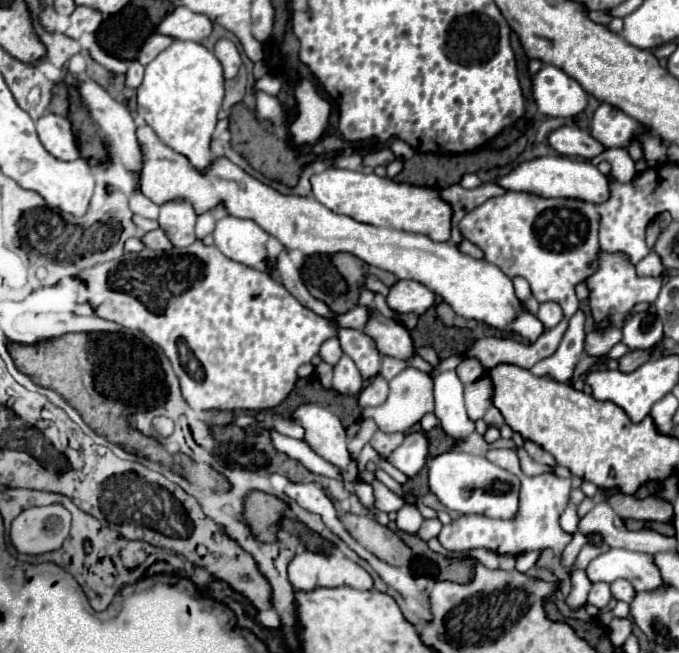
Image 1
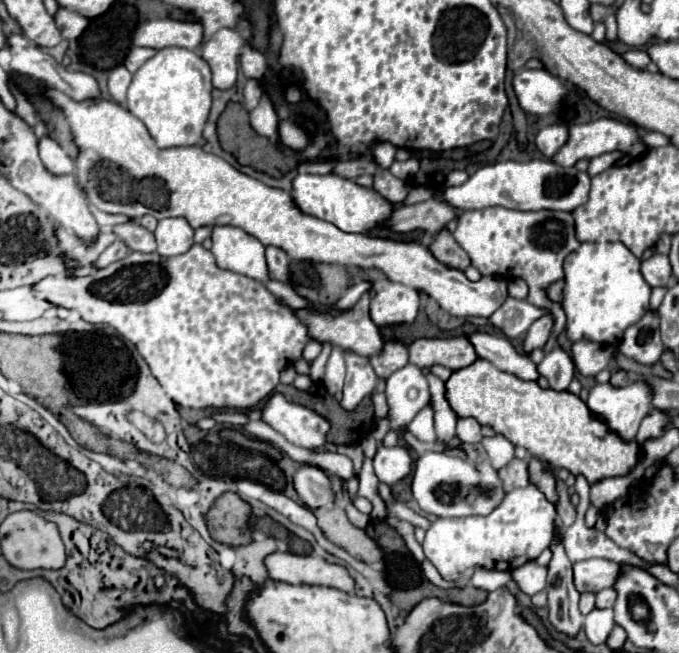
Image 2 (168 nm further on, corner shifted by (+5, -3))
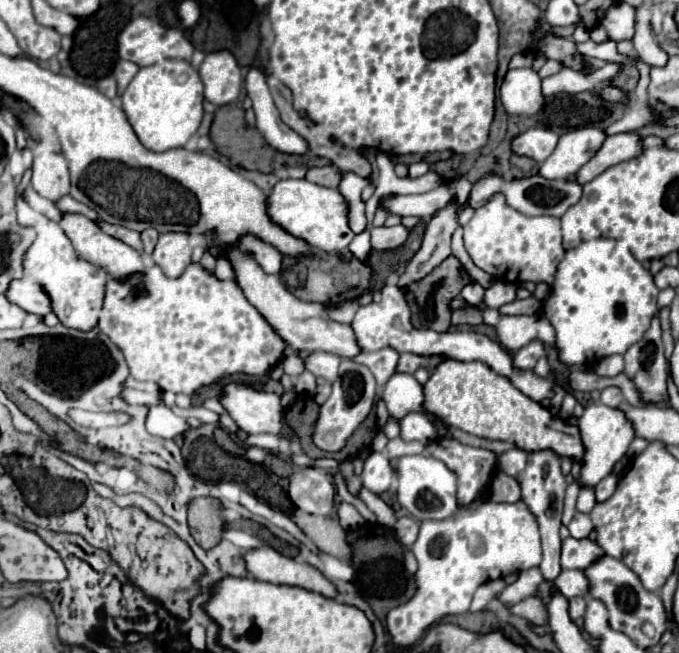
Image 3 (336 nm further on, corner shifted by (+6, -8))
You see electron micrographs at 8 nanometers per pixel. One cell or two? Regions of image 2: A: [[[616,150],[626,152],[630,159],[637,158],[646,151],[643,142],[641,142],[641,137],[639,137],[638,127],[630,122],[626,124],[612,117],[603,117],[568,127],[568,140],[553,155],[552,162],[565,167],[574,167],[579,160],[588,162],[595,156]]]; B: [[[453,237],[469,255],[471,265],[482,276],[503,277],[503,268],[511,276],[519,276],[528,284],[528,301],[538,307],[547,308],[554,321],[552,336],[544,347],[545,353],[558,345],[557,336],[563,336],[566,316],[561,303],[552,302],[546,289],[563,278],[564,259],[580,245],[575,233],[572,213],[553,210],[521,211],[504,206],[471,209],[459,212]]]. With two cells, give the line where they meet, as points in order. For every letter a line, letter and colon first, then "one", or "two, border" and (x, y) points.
A: one
B: one

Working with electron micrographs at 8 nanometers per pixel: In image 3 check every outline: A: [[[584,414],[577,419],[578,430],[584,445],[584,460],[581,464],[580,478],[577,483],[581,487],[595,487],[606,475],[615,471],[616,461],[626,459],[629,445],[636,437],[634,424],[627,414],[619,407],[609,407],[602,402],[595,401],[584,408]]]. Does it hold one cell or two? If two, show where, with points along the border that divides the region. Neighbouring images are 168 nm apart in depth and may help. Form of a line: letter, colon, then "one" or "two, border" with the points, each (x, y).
A: one

